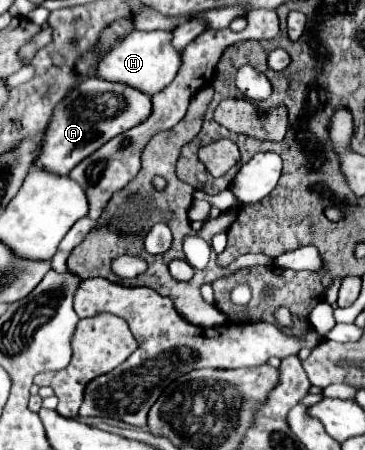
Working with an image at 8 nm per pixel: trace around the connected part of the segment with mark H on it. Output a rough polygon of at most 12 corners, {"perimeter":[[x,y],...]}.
{"perimeter":[[134,30],[100,60],[102,80],[152,96],[174,80],[172,32]]}

